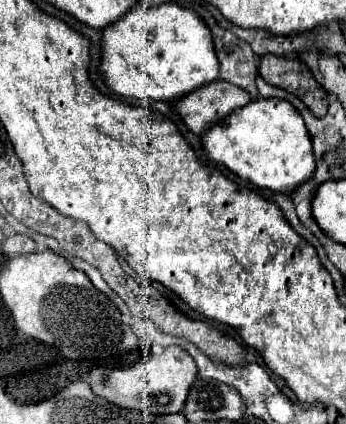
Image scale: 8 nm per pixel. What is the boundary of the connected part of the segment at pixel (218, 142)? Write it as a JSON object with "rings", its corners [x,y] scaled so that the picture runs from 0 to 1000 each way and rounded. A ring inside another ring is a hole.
{"rings":[[[743,231],[673,259],[581,321],[581,340],[598,373],[650,387],[702,425],[795,453],[847,453],[905,410],[910,392],[882,288],[841,241],[812,231]]]}

